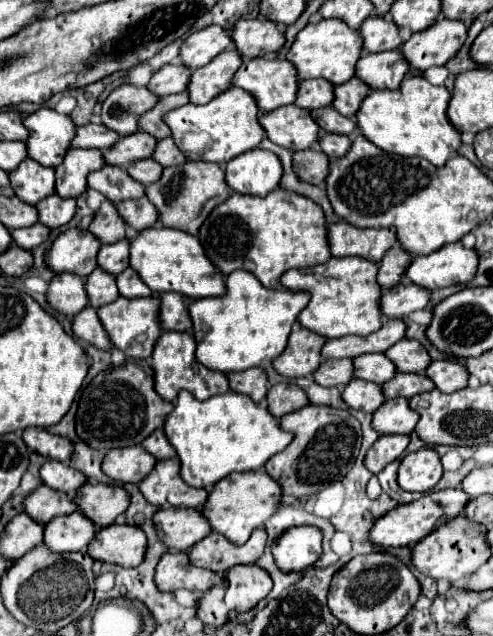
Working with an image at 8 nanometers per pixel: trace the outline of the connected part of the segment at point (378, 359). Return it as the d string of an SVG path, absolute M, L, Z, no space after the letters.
M363 354L353 358L355 364L355 376L361 380L369 380L375 384L383 384L387 380L391 380L391 376L395 376L395 364L391 364L391 360L387 360L385 354Z

